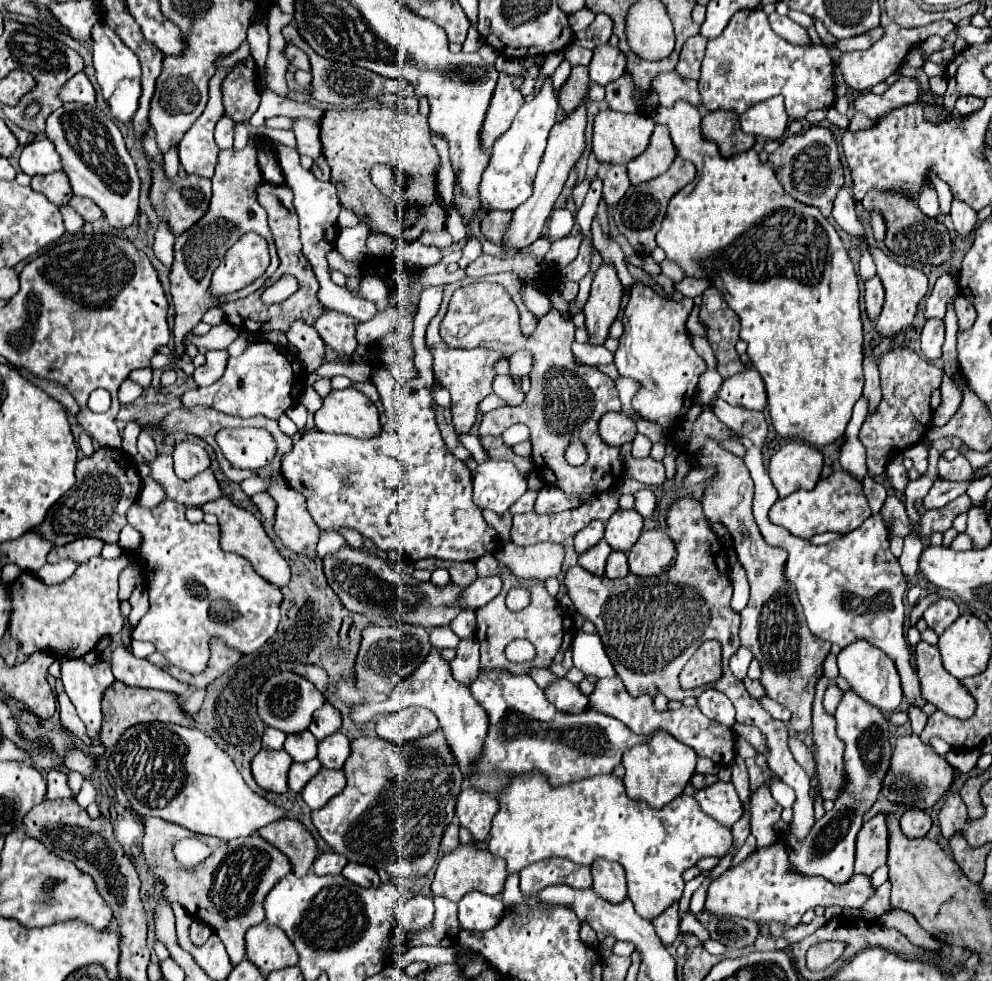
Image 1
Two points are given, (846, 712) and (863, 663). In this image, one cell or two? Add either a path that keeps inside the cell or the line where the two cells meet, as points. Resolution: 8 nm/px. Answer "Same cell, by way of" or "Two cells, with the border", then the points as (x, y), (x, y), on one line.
Two cells, with the border (850, 690), (854, 692), (854, 695), (859, 696), (866, 703), (872, 704), (884, 715), (888, 716)

